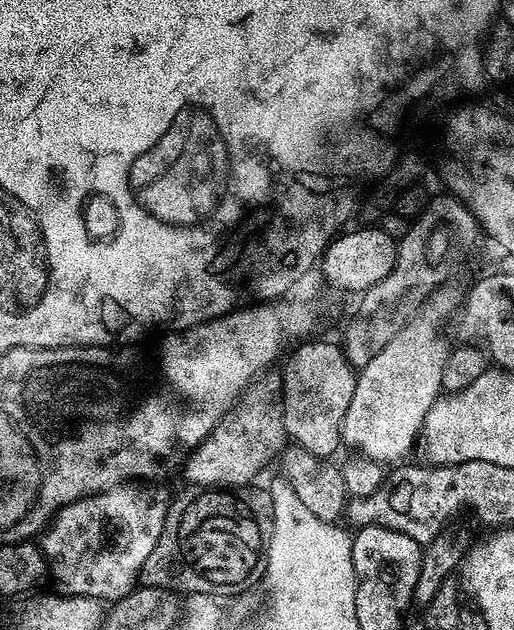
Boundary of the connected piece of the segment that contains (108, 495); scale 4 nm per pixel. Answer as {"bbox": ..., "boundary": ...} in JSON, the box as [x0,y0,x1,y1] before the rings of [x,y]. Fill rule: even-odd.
{"bbox":[39,484,170,604],"boundary":[[[122,484],[112,486],[102,494],[89,494],[78,502],[64,506],[52,515],[53,523],[39,539],[41,552],[45,556],[48,573],[58,591],[71,596],[87,596],[95,598],[102,604],[112,604],[126,598],[132,590],[137,589],[141,577],[141,569],[151,556],[155,544],[159,544],[159,536],[165,527],[165,517],[169,515],[170,495],[156,490],[153,484]]]}

